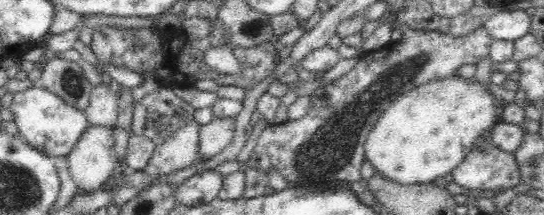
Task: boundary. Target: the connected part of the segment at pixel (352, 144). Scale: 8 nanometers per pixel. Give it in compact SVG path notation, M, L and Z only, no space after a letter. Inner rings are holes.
M479 26L463 37L453 37L436 31L421 31L409 29L397 42L390 42L386 47L361 54L355 67L339 80L331 82L324 88L320 87L312 93L311 105L307 113L298 120L288 120L284 123L268 124L260 133L257 144L249 158L250 168L261 171L277 169L289 186L306 189L311 184L317 188L325 188L333 182L357 182L362 178L362 166L366 161L365 141L373 130L381 113L393 103L395 98L410 92L417 86L448 78L463 65L477 66L482 60L490 58L490 46L493 38L487 34L485 27Z

